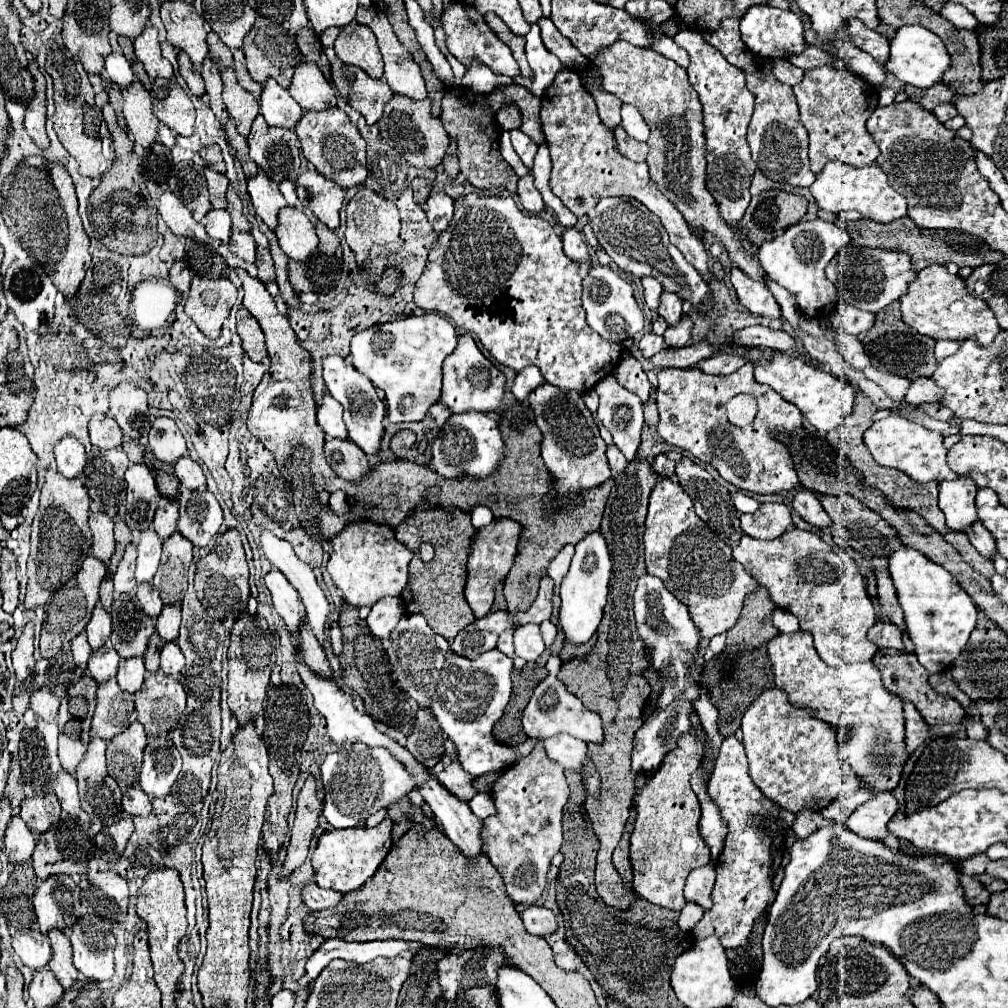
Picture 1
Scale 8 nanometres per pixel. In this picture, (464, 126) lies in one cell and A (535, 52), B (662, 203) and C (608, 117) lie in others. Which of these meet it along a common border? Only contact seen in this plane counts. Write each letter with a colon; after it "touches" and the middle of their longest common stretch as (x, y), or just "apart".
A: touches (529, 91)
B: touches (541, 120)
C: apart

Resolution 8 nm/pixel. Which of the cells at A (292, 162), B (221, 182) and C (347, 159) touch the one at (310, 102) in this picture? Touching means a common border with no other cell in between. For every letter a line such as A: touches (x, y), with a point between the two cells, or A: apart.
A: apart
B: apart
C: touches (319, 110)

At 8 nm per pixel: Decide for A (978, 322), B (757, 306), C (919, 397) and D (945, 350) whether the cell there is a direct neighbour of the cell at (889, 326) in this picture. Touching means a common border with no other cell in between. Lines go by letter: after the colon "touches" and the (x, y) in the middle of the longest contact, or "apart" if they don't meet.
A: touches (911, 326)
B: apart
C: touches (920, 377)
D: touches (934, 353)

